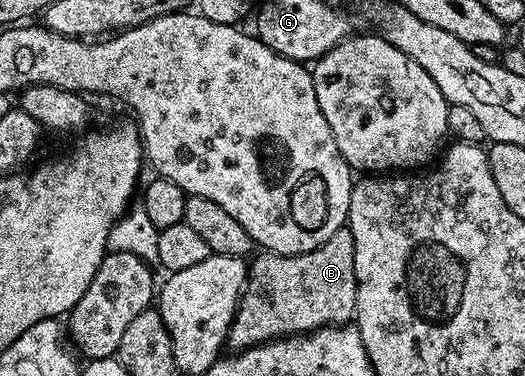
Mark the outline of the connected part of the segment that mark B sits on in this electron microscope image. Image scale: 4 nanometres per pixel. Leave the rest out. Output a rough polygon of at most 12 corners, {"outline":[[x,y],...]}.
{"outline":[[354,235],[257,252],[227,348],[353,320]]}

